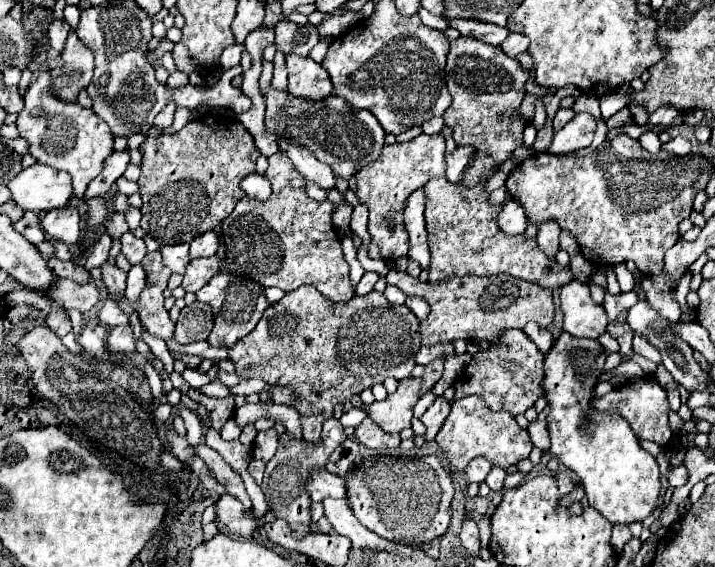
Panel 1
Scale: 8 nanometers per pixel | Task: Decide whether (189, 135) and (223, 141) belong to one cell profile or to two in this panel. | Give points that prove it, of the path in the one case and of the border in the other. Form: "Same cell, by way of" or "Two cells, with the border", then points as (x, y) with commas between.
Same cell, by way of (207, 132)

